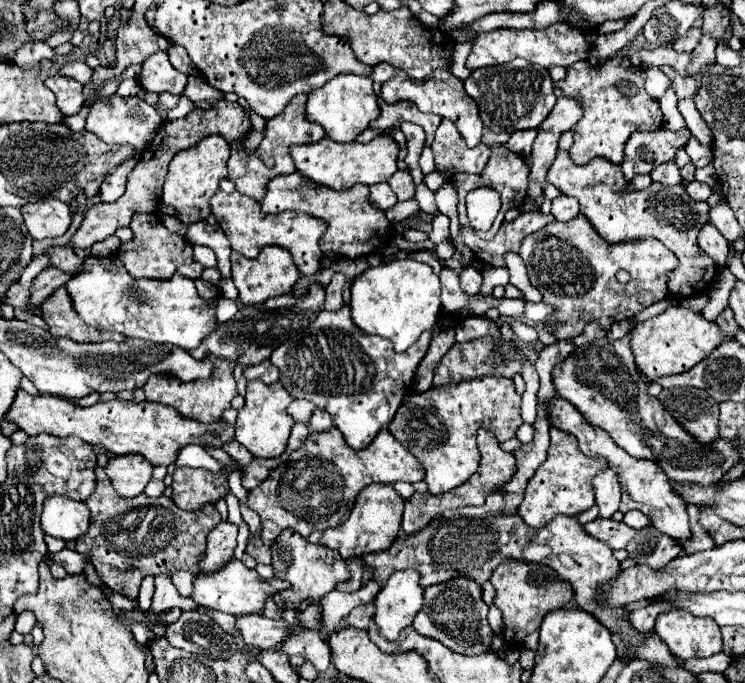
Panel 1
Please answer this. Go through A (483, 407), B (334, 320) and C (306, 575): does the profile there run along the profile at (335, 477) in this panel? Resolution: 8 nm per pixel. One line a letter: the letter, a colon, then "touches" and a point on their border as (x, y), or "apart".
A: touches (408, 451)
B: touches (350, 446)
C: touches (289, 529)

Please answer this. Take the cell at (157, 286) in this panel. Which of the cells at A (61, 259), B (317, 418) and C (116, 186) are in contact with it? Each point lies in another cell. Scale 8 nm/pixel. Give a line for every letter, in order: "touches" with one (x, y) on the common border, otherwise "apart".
A: touches (80, 270)
B: apart
C: apart

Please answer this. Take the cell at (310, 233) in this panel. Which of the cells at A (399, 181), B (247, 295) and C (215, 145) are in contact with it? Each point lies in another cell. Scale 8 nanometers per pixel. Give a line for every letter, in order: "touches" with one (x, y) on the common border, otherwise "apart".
A: apart
B: touches (271, 245)
C: touches (210, 202)

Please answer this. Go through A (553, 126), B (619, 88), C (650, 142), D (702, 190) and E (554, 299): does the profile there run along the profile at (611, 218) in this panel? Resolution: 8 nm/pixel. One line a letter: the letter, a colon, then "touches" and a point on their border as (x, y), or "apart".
A: touches (551, 165)
B: touches (591, 160)
C: touches (622, 173)
D: touches (691, 197)
E: touches (637, 240)

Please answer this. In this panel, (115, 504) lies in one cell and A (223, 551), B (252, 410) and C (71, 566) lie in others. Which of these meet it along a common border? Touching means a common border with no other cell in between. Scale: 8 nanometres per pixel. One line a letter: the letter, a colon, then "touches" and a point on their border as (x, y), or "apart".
A: touches (205, 545)
B: apart
C: touches (79, 552)

